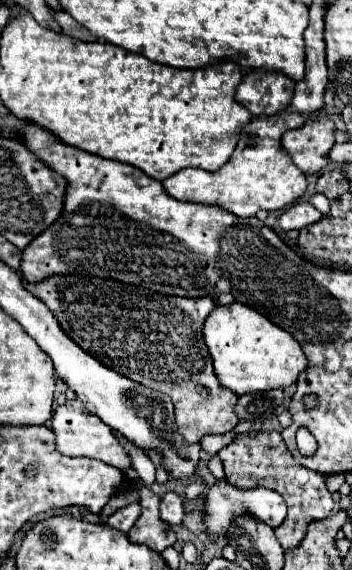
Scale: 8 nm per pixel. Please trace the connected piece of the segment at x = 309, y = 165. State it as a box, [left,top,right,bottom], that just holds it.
[282,117,334,175]

